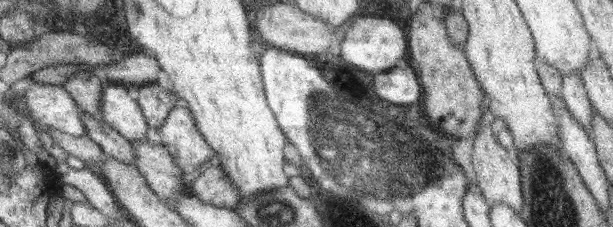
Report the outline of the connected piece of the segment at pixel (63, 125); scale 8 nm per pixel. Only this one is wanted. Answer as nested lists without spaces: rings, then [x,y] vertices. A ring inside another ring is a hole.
[[[27,78],[29,90],[27,96],[27,108],[31,114],[41,120],[43,124],[49,124],[49,128],[67,132],[71,136],[83,138],[87,136],[87,124],[83,122],[83,108],[79,102],[71,96],[71,92],[65,86],[51,86]]]

